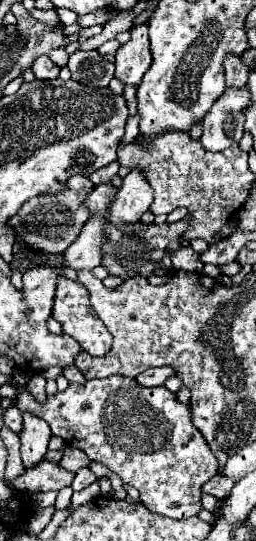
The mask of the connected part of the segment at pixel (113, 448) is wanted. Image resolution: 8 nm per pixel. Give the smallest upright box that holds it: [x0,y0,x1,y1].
[16,375,218,519]

